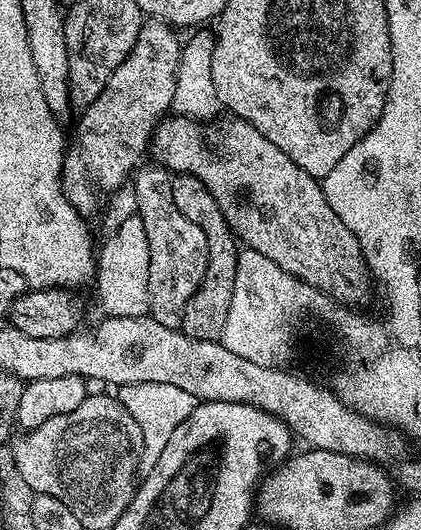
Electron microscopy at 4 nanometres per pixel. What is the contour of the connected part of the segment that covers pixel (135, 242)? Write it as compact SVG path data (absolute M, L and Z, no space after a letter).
M136 214L126 219L111 235L104 247L99 248L94 284L105 309L111 317L136 318L145 316L150 310L148 295L148 268L151 251L144 232L143 220Z

